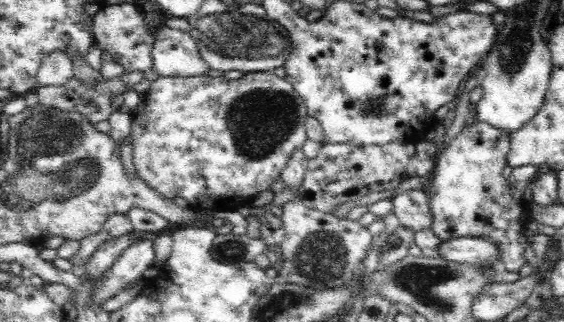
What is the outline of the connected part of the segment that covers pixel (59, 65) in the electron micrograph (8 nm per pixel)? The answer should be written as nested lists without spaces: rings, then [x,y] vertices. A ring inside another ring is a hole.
[[[54,50],[45,58],[37,70],[37,81],[39,86],[58,86],[68,81],[72,76],[71,55],[61,50]]]

